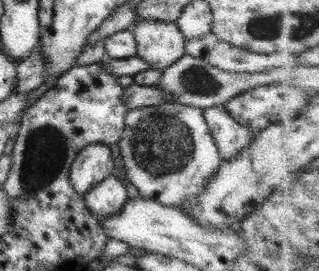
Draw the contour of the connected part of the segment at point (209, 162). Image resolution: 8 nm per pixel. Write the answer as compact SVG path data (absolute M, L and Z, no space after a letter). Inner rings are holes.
M172 101L171 103L164 102L160 105L131 109L125 113L123 119L124 129L122 130L120 139L117 141L118 151L121 155L121 163L123 164L123 170L125 171L125 178L128 183L131 183L134 187L136 187L140 196L158 202L160 205L165 205L166 207L178 208L181 207L185 201L189 201L191 197L196 197L205 188L207 181L210 180L210 176L216 173L216 170L218 170L218 166L222 160L220 159L211 133L208 131L208 126L204 121L202 110L203 109L197 107L182 105L178 102Z

